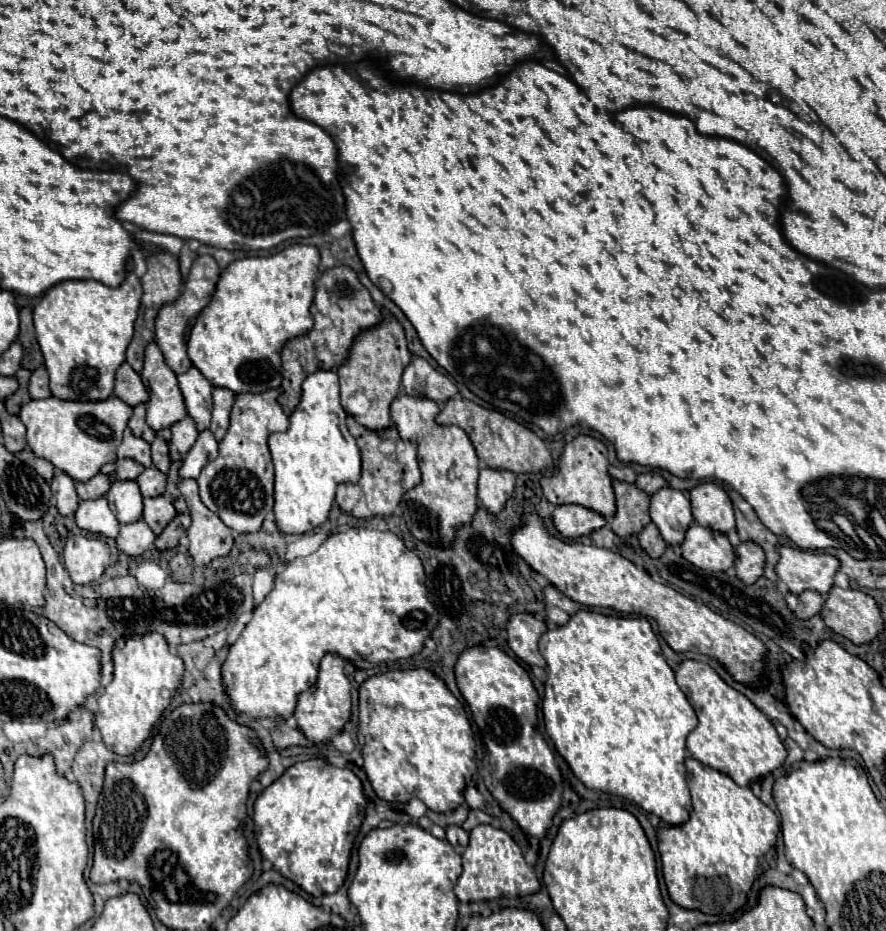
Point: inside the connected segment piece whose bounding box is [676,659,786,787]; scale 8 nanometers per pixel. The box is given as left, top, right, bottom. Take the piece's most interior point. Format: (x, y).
(733, 737)

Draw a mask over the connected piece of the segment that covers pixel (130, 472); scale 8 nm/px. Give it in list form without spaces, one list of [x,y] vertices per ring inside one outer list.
[[[116,459],[114,463],[108,463],[102,467],[104,475],[120,481],[134,481],[142,471],[144,467],[132,459]]]

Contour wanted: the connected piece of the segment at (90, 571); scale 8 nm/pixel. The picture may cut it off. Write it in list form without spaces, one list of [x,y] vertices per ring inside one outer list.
[[[90,535],[68,537],[62,557],[72,581],[78,585],[98,581],[104,569],[110,565],[108,545],[102,539]]]

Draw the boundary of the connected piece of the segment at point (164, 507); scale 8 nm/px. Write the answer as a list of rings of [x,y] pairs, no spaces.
[[[160,495],[144,499],[144,521],[154,531],[154,535],[160,535],[172,517],[176,517],[176,509],[166,497]]]

